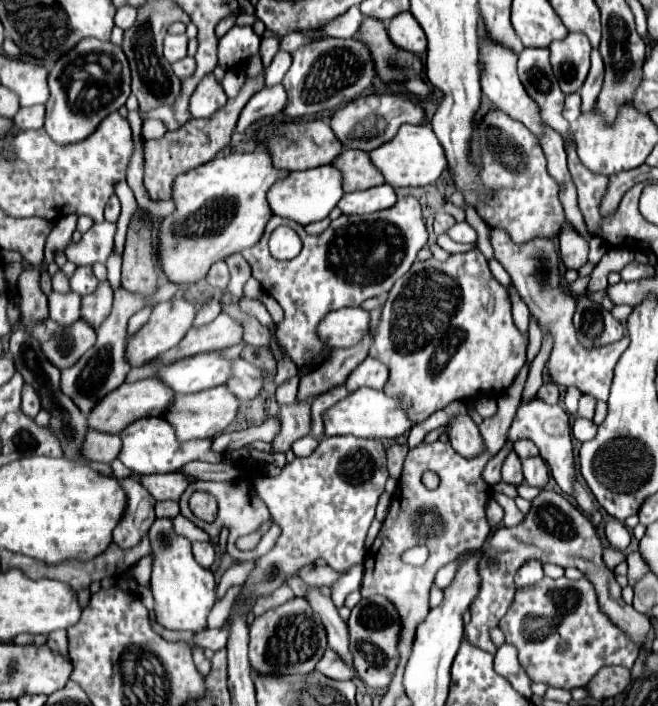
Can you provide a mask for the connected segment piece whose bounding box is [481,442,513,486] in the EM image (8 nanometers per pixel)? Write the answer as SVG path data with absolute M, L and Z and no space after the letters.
M507 442L507 444L499 450L499 454L495 454L495 456L487 462L487 466L485 466L485 470L483 470L481 476L483 476L483 480L485 480L489 486L493 486L493 484L497 484L497 482L501 480L501 464L503 464L507 452L511 452L511 448L513 448L513 444Z

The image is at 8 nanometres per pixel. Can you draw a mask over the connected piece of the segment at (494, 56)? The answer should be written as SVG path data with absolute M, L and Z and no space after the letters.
M479 22L479 50L481 50L481 62L483 62L483 74L481 74L481 88L483 94L505 114L509 114L513 120L521 122L523 126L527 126L537 138L543 134L545 130L545 122L539 114L539 106L537 102L533 102L533 98L525 92L519 76L517 76L517 54L513 54L511 50L507 50L505 46L491 42L487 38L487 32L483 28L483 22Z

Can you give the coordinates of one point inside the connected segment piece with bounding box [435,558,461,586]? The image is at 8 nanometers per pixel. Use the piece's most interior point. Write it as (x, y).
(444, 576)

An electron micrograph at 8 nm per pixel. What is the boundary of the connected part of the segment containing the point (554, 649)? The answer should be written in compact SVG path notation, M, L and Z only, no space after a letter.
M543 578L535 586L517 588L515 600L509 606L507 614L499 620L499 628L505 634L505 642L513 644L519 654L519 664L525 668L527 676L533 682L543 682L553 688L571 690L575 686L587 686L589 680L603 666L625 666L631 668L639 648L599 610L595 588L587 578L569 580L569 578Z

